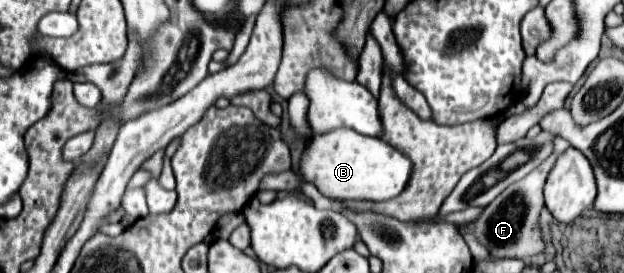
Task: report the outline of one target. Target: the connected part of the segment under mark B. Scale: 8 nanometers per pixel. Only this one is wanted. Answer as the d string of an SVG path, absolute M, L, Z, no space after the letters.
M354 130L328 132L326 136L314 136L314 148L302 154L300 170L306 182L312 182L324 196L342 200L392 200L410 182L412 162L406 154L380 138L362 136Z

